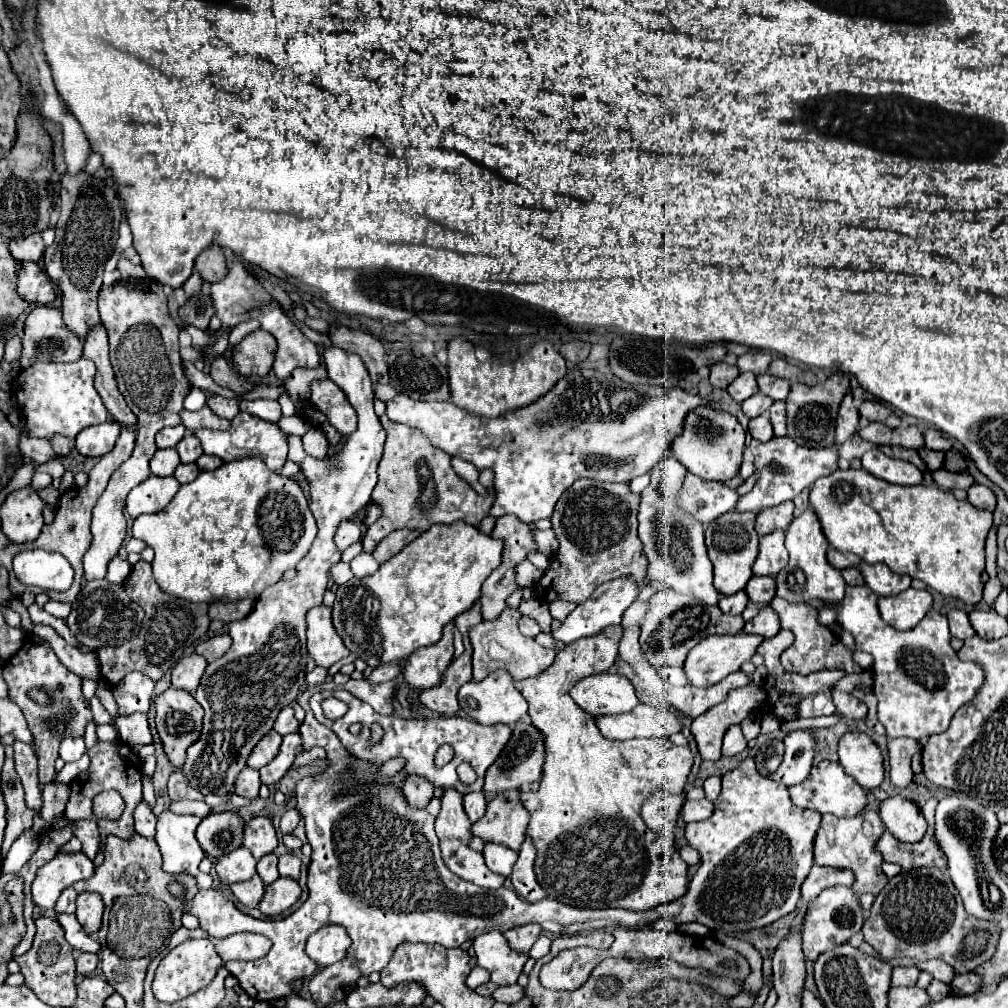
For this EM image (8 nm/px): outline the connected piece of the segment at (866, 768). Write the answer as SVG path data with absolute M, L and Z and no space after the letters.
M847 732L839 740L839 762L863 788L877 788L883 782L883 754L863 732Z

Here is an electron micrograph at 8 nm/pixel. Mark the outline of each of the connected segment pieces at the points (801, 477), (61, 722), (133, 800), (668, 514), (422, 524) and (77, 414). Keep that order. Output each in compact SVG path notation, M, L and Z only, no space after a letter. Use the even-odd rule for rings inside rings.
M773 436L767 442L751 440L749 444L753 456L755 456L755 476L757 482L753 490L737 500L735 512L761 512L765 508L777 506L781 502L793 500L803 488L809 488L817 478L827 476L837 470L837 454L835 448L823 448L815 452L815 448L803 448L795 444L789 436Z
M29 634L25 636L21 650L5 662L3 680L9 686L9 698L21 708L27 718L39 758L39 784L45 786L55 776L55 760L59 758L61 740L67 736L83 736L85 726L93 720L89 700L85 700L81 694L81 678L59 662L47 642L39 642L33 634ZM31 686L47 686L47 692L51 692L51 708L39 708L27 700L27 688Z
M97 740L97 744L93 748L87 750L89 758L91 758L91 764L87 768L87 774L83 774L83 780L81 780L81 786L79 786L79 794L77 796L69 796L69 802L67 802L67 808L65 808L65 818L69 820L81 820L81 818L95 818L93 810L91 810L91 802L93 802L93 796L103 792L103 790L117 790L123 800L125 800L125 812L119 820L97 820L99 822L99 830L101 830L101 836L107 836L107 834L113 834L121 840L129 840L135 830L133 830L133 810L137 808L137 804L141 802L141 758L129 750L129 748L115 748L113 742L103 742L103 740Z
M667 456L655 464L651 470L651 484L641 492L639 504L639 540L643 544L643 554L647 556L647 578L653 582L663 582L675 568L675 576L679 576L677 590L681 594L703 600L709 606L715 606L719 600L719 592L713 586L713 566L707 558L705 540L703 540L703 524L679 506L679 490L683 486L687 468L679 464L673 456Z
M381 416L379 420L387 432L387 440L377 470L379 482L371 494L371 502L381 508L381 516L361 538L365 552L371 554L375 544L393 530L409 528L425 532L433 524L451 524L455 520L479 526L479 522L489 516L495 496L477 494L465 480L461 480L451 468L451 456L433 448L419 430L391 422L387 416Z
M81 358L71 364L33 364L15 378L15 398L25 416L25 432L33 438L53 440L57 434L75 438L83 428L103 424L107 408L95 392L95 364Z

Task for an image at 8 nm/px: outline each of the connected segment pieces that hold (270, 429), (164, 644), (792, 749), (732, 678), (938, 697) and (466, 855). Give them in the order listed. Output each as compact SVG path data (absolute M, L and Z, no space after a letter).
M240 412L237 418L231 422L231 428L225 432L201 430L201 432L195 432L195 436L201 440L205 454L219 456L225 462L231 462L237 458L257 456L267 464L267 468L271 468L275 472L281 470L283 464L287 462L287 438L289 436L276 423L265 422L265 420L245 412Z
M139 560L133 566L133 570L123 586L125 586L125 592L131 596L131 600L135 600L139 606L143 606L143 610L147 610L147 614L143 620L143 630L139 632L139 640L133 640L133 644L97 650L101 676L111 686L115 686L115 684L119 684L119 680L123 676L139 670L139 672L147 674L153 682L159 682L167 670L171 670L183 656L195 652L195 646L203 640L205 632L209 630L207 604L183 602L175 596L167 596L165 592L161 592L151 576L151 564L147 564L143 560Z
M797 730L787 734L783 742L785 742L785 758L781 766L771 774L771 778L785 786L801 784L811 774L817 740L811 730Z
M739 670L723 678L719 684L709 686L709 688L695 688L695 686L681 686L681 688L671 688L669 690L669 702L677 710L681 710L685 716L697 718L711 706L723 702L727 698L727 692L739 686L749 684L751 680Z
M847 586L843 606L837 612L837 624L841 624L845 630L851 632L857 650L869 652L875 658L873 694L879 700L879 722L885 726L887 736L891 738L907 736L907 738L921 740L933 734L941 734L949 728L949 722L957 712L957 708L971 702L979 692L979 688L985 684L985 670L977 662L963 662L957 658L957 652L949 644L952 636L947 626L947 616L929 610L915 628L907 632L899 632L889 624L883 624L877 610L877 598L879 596L867 586Z
M447 790L443 792L443 798L441 798L441 812L435 820L435 832L437 832L437 838L439 838L439 846L441 846L441 854L443 854L443 862L445 866L453 872L453 874L459 874L461 878L469 880L469 882L475 882L479 886L485 886L485 888L501 888L505 878L499 876L499 874L493 874L485 862L483 862L483 856L481 852L469 848L469 842L473 838L471 834L471 822L463 810L463 804L461 804L461 794L457 794L455 790Z

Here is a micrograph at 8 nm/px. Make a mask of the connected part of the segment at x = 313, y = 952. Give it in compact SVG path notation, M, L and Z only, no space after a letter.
M323 926L307 940L307 956L317 964L333 964L345 958L351 938L343 926Z

